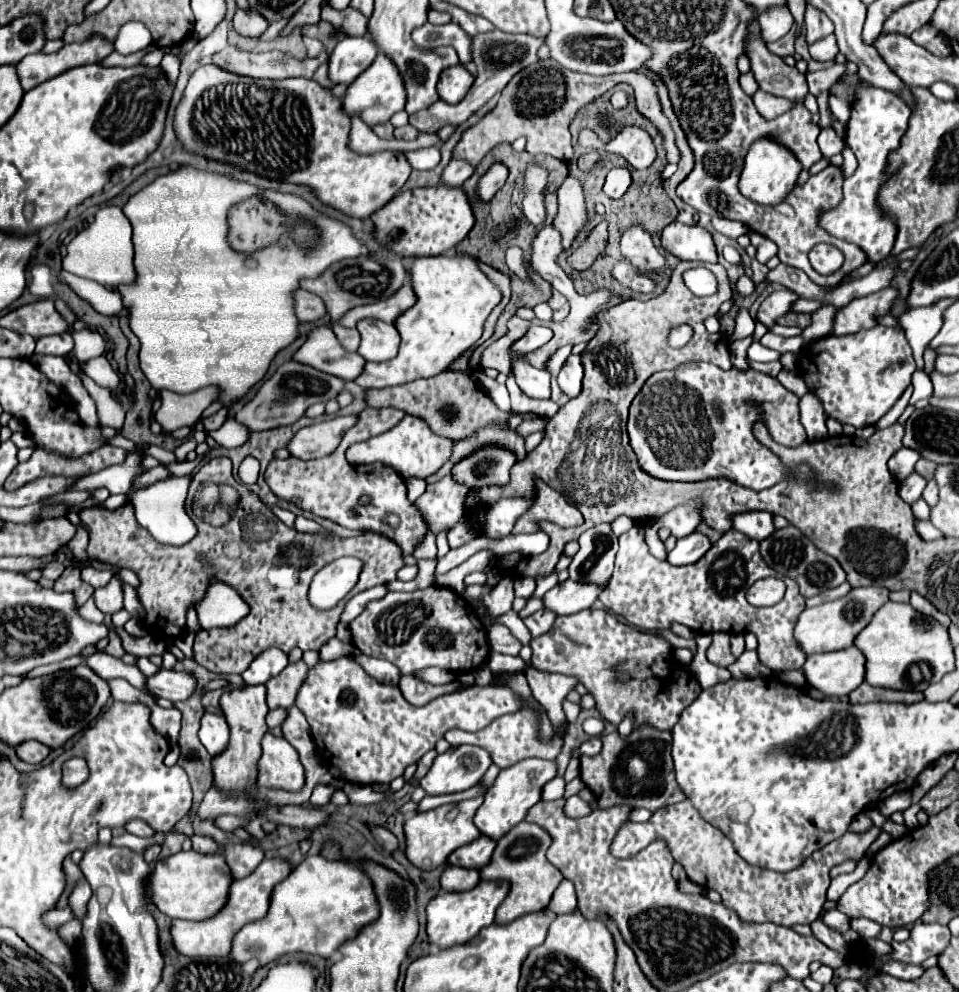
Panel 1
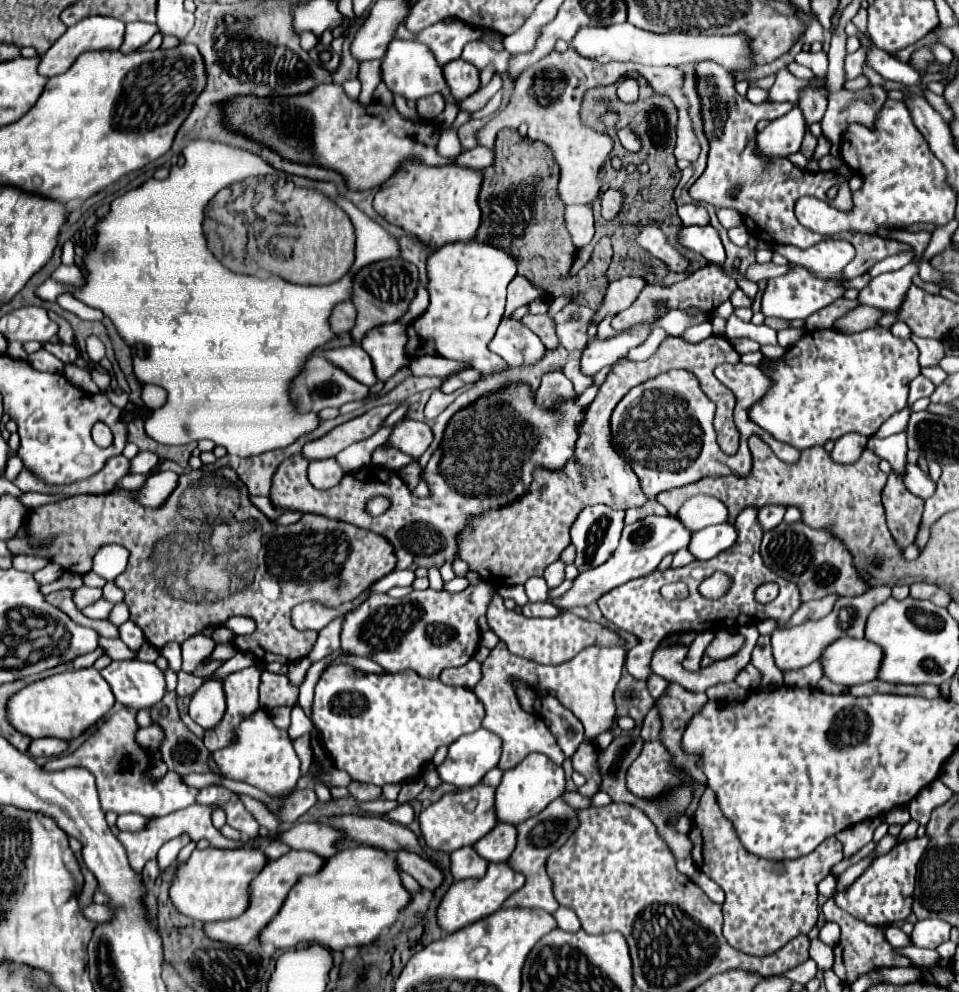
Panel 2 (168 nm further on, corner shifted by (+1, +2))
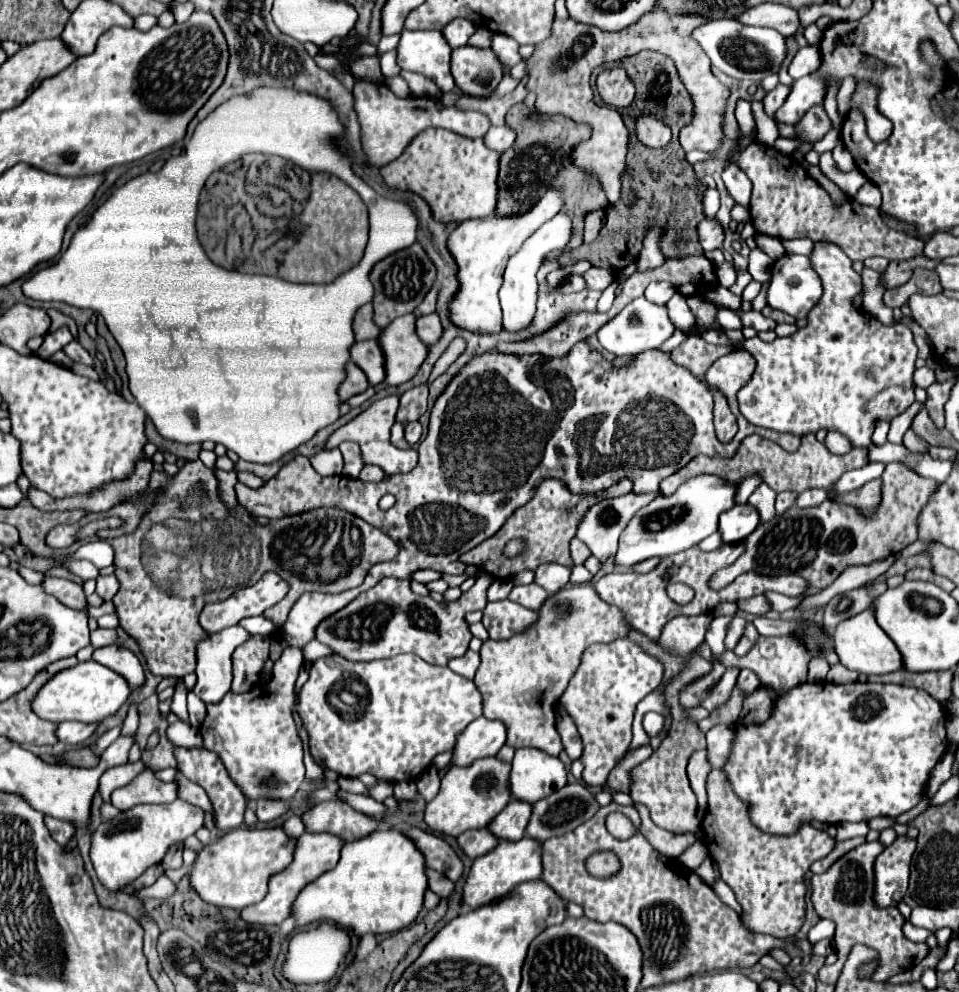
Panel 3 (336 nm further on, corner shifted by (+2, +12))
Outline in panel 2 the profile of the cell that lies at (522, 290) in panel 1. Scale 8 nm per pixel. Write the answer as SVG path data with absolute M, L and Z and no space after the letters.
M501 130L495 142L495 164L485 168L483 186L479 194L481 226L477 230L477 242L491 242L501 246L517 258L517 274L525 276L533 286L545 290L549 298L569 296L573 304L589 306L597 310L597 302L609 284L605 273L611 262L611 240L603 236L591 260L579 270L576 276L569 274L569 266L575 256L575 246L563 224L565 204L557 196L559 166L553 160L551 150L541 142L521 138L517 130Z

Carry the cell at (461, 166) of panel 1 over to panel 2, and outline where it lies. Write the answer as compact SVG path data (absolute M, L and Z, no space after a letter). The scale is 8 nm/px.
M477 146L477 148L473 148L473 150L461 152L461 154L455 158L455 164L457 164L457 166L463 166L463 168L483 170L483 168L487 168L487 166L493 164L493 150Z

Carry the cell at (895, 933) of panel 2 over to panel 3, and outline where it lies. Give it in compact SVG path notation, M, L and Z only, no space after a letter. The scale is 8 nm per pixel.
M906 922L906 924L904 924L904 936L906 936L908 940L912 940L912 942L926 942L926 938L932 936L932 932L928 932L926 928L916 928L914 924Z

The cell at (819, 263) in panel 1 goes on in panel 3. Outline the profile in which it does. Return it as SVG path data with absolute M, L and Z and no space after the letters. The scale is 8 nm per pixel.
M816 244L810 256L812 268L822 278L824 294L820 302L808 314L808 324L786 338L776 338L774 342L762 342L758 336L742 340L734 344L726 334L708 330L702 338L710 344L728 344L740 350L746 350L756 360L756 370L748 384L744 384L738 392L738 404L742 416L762 428L772 428L778 432L792 432L798 436L806 436L816 430L840 430L854 448L870 446L870 436L878 420L890 422L898 414L902 414L908 406L914 404L914 362L916 362L916 344L912 338L912 330L904 324L886 326L876 320L872 314L854 306L852 288L862 288L860 274L854 272L852 260L838 248L836 244Z

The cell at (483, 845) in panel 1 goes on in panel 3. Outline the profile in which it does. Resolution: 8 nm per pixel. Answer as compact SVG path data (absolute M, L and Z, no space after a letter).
M512 800L492 822L490 830L502 840L520 840L526 832L530 820L532 804L524 804L522 800Z

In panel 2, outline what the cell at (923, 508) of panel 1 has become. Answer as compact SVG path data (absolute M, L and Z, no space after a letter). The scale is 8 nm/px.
M907 464L905 486L907 486L907 490L911 490L911 494L919 496L921 500L927 500L935 492L935 482L931 478L927 478L919 466L913 466L913 464Z

